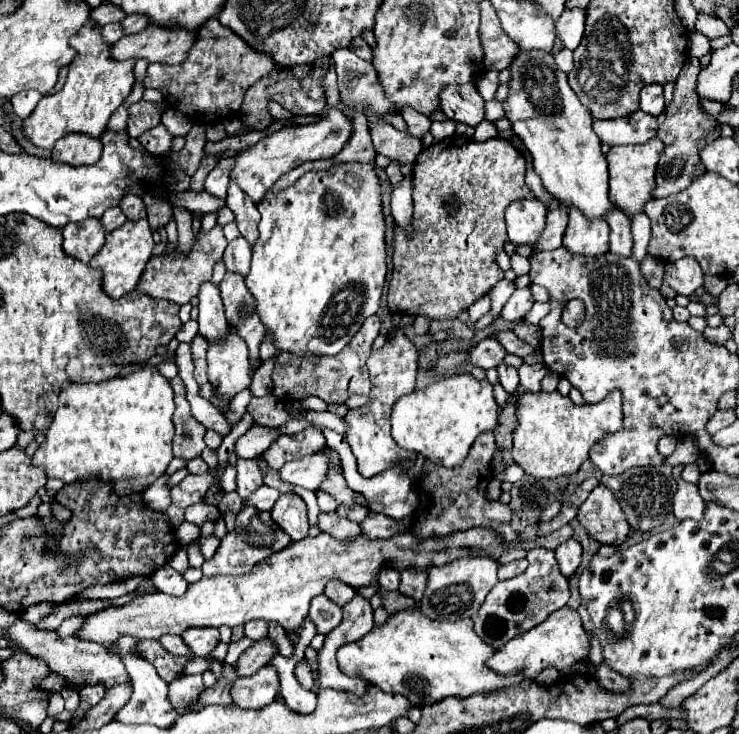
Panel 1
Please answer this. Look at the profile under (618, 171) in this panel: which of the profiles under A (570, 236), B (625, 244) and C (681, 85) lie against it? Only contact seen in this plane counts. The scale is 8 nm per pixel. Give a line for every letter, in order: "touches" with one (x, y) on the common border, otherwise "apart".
A: apart
B: touches (623, 212)
C: touches (657, 164)

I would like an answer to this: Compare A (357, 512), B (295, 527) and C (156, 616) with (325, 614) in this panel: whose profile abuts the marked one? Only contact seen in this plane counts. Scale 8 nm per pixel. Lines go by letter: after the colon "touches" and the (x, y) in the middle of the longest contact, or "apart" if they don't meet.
A: apart
B: apart
C: touches (310, 602)

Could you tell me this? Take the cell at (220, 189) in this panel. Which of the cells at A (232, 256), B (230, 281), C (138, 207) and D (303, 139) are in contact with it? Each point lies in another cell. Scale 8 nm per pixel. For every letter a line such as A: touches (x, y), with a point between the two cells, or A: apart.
A: apart
B: apart
C: apart
D: touches (231, 168)

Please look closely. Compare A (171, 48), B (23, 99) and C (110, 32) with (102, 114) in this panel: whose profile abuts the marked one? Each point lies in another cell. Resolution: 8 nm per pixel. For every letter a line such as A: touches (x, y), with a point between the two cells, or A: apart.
A: touches (119, 59)
B: touches (35, 107)
C: touches (103, 39)

